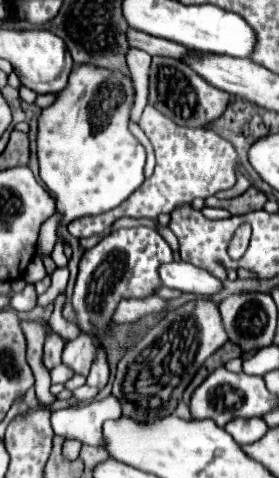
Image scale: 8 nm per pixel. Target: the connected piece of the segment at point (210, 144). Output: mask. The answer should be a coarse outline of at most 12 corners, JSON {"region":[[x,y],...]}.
{"region":[[154,106],[140,128],[156,168],[114,210],[68,224],[76,238],[122,216],[158,218],[236,182],[234,146]]}

